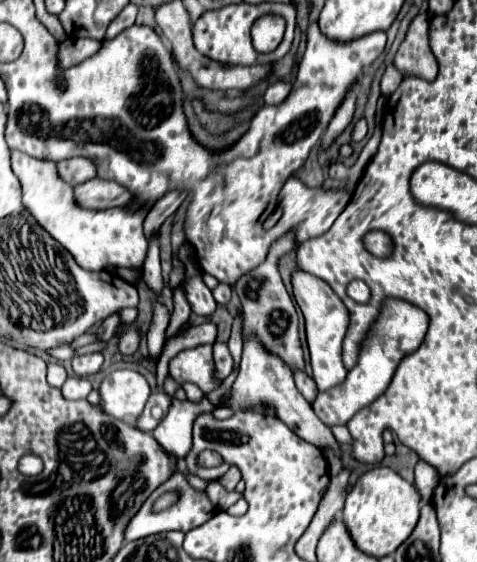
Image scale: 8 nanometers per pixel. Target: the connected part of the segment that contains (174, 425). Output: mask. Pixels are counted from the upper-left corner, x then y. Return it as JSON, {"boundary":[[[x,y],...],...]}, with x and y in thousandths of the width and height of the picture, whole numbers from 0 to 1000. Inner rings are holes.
{"boundary":[[[491,657],[470,676],[470,683],[432,701],[423,712],[403,715],[403,712],[373,712],[361,705],[356,726],[348,744],[331,754],[331,762],[319,769],[319,776],[331,783],[331,790],[361,811],[369,815],[390,815],[398,797],[403,797],[403,758],[419,737],[444,733],[449,726],[461,722],[465,705],[474,694],[486,689],[501,657]]]}

